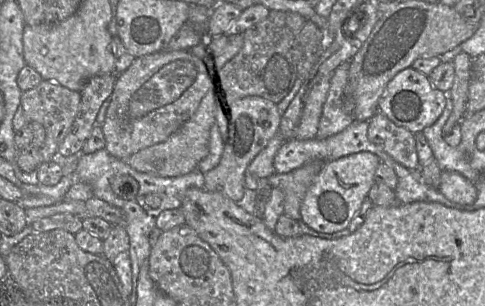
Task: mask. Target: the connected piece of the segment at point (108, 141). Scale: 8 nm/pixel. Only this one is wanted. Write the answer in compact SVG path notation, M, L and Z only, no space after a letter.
M162 50L134 58L131 65L115 77L105 120L101 125L105 149L113 157L123 160L141 149L167 140L192 117L204 95L202 65L189 50Z

